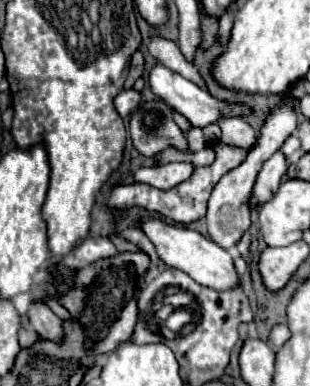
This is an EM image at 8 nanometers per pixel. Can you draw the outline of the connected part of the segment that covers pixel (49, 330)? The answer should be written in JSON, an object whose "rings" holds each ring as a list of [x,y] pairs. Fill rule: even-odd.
{"rings":[[[32,301],[28,311],[26,311],[28,319],[30,319],[30,325],[46,339],[50,341],[60,341],[64,331],[62,331],[62,321],[60,317],[56,317],[50,307],[42,301]]]}

